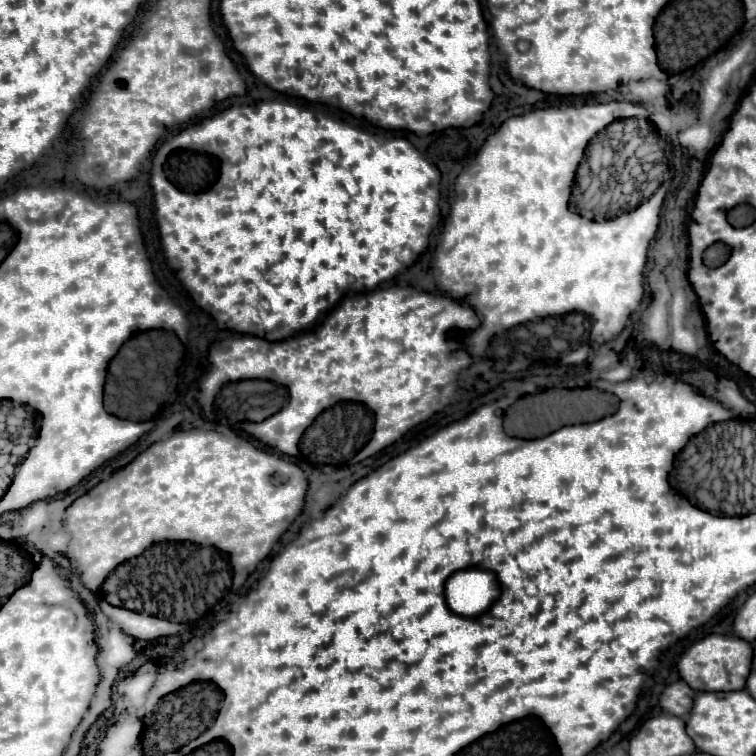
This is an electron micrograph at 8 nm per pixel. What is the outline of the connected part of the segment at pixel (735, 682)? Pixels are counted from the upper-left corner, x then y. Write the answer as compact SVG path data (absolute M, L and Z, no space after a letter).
M708 635L694 643L678 661L680 677L696 691L740 691L752 667L752 645L740 637Z

